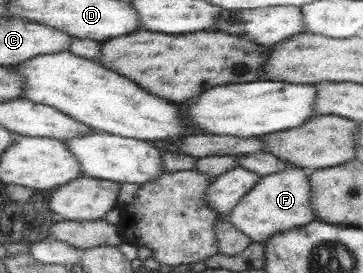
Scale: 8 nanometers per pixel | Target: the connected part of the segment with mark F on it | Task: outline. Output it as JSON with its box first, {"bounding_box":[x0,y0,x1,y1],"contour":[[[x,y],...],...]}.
{"bounding_box":[226,166,316,243],"contour":[[[291,166],[281,169],[279,172],[262,176],[248,194],[233,207],[226,219],[239,232],[256,243],[267,241],[276,232],[304,227],[305,224],[316,219],[316,213],[309,205],[312,188],[309,184],[308,174],[309,172],[304,169]]]}

